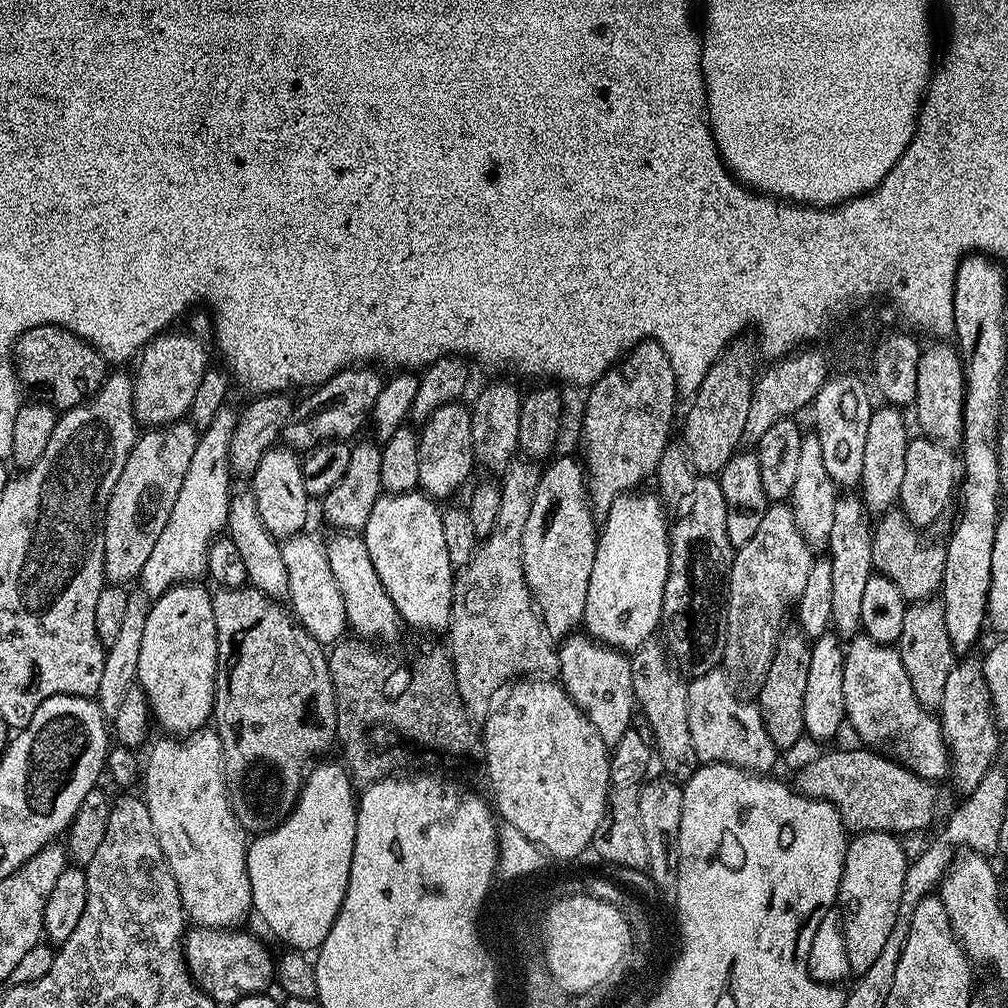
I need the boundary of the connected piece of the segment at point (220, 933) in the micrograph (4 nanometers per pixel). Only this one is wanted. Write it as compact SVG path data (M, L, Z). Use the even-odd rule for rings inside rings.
M192 926L187 929L182 941L184 962L192 973L192 979L220 1006L231 1006L239 996L248 996L252 992L268 992L276 979L278 964L275 959L272 961L267 946L240 931L244 930Z

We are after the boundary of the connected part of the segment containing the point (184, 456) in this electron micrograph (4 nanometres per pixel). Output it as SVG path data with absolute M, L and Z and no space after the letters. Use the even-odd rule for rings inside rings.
M187 419L175 420L173 424L162 424L151 428L137 439L132 453L114 482L114 494L106 506L104 519L104 579L108 584L128 586L139 577L146 558L154 550L154 542L162 535L170 510L182 490L182 478L190 470L190 458L198 439L198 429Z

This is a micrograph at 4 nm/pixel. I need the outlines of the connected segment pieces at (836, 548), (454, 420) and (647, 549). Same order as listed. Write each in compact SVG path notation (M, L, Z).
M856 494L837 495L834 502L834 523L826 545L826 558L832 572L832 600L830 605L831 631L841 641L853 640L861 631L862 597L866 582L874 574L872 566L872 531L864 501Z
M455 402L442 405L430 414L418 432L420 452L418 453L419 491L443 502L452 496L468 480L476 464L472 414L467 403Z
M644 491L618 497L606 513L608 521L598 532L582 621L583 631L592 639L610 648L619 648L625 654L635 652L657 635L670 558L669 517L664 517L661 497Z

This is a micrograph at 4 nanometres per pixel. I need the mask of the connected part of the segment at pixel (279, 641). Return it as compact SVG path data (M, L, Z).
M245 586L245 587L243 587L243 588L226 588L226 587L221 587L221 588L220 588L220 589L219 589L219 591L217 591L217 592L216 592L216 593L215 593L215 595L213 595L213 598L212 598L212 605L213 605L213 606L214 606L214 626L215 626L215 627L216 627L216 637L217 637L217 638L218 638L218 666L217 666L217 667L216 667L216 707L215 707L215 709L214 709L214 730L215 730L215 731L216 731L216 732L217 732L217 734L219 734L219 736L220 736L220 749L221 749L221 750L222 750L222 754L223 754L223 755L224 755L224 781L225 781L225 782L226 782L226 790L227 790L227 791L228 791L228 801L229 801L229 802L230 802L230 806L231 806L231 807L232 807L232 812L233 812L233 813L234 813L234 814L235 814L235 816L236 816L236 821L237 821L237 822L238 822L238 823L240 823L240 825L242 825L242 826L243 826L243 828L244 828L244 830L245 830L245 833L248 833L248 834L259 834L259 833L261 833L261 832L269 832L269 830L270 830L270 829L272 829L272 828L276 828L276 827L277 827L277 826L278 826L278 825L279 825L279 824L280 824L280 823L281 823L281 822L283 822L283 820L285 820L285 818L286 818L286 817L287 817L287 816L289 816L289 815L290 815L290 813L292 813L292 810L293 810L293 808L295 808L295 807L296 807L296 801L297 801L297 800L299 800L299 798L300 798L300 789L301 789L301 788L303 788L303 787L304 787L304 782L305 782L305 779L306 779L306 767L305 767L305 768L304 768L304 763L306 763L306 762L307 762L307 760L312 760L312 759L313 759L313 760L312 760L312 761L315 761L315 760L316 760L316 759L317 759L317 758L320 758L320 757L316 757L316 758L315 758L315 756L320 756L320 755L322 755L322 754L323 754L323 752L328 752L328 751L330 751L330 750L331 750L331 748L334 748L334 745L335 745L335 744L336 744L336 743L337 743L337 738L336 738L336 695L335 695L335 694L334 694L334 686L333 686L333 685L332 685L332 679L331 679L331 678L330 678L330 660L329 660L329 657L328 657L328 656L327 656L327 655L326 655L326 648L325 648L325 645L322 645L322 644L320 644L320 643L319 643L319 642L317 642L317 641L316 641L316 639L314 639L314 638L313 638L313 636L311 636L311 634L309 634L309 632L307 632L307 630L305 630L305 629L304 629L304 627L302 627L302 626L301 626L301 625L300 625L300 621L299 621L299 620L297 620L297 619L296 619L296 617L295 617L295 615L293 615L293 613L292 613L292 612L291 612L291 611L289 611L289 609L288 609L288 608L287 608L287 607L285 607L285 609L284 609L284 608L283 608L283 606L282 606L282 605L280 605L280 604L283 604L283 603L281 603L281 601L280 601L280 600L279 600L279 599L276 599L276 598L273 598L273 597L270 597L270 596L267 596L267 595L266 595L266 593L265 593L265 592L260 592L260 591L259 591L259 590L258 590L258 589L256 589L256 588L253 588L253 587L251 587L251 586Z

